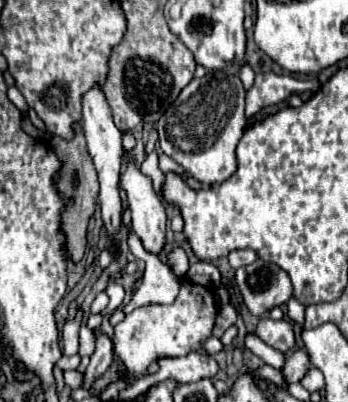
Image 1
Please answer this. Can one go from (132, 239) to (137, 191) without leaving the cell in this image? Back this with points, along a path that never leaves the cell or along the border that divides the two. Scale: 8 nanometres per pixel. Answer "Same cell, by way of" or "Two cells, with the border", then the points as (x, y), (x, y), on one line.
Two cells, with the border (120, 184), (128, 195), (128, 203), (132, 212), (131, 226), (133, 230), (141, 239), (144, 249), (148, 253), (158, 256)

